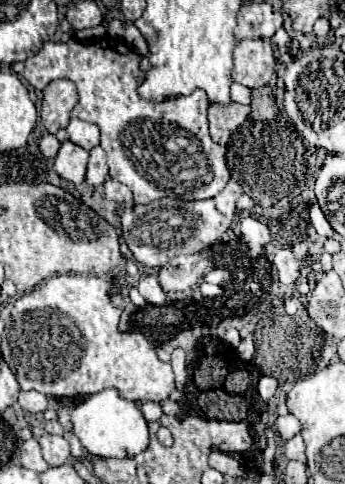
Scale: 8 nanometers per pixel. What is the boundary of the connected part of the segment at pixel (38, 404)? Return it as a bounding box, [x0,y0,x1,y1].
[18,391,46,413]

